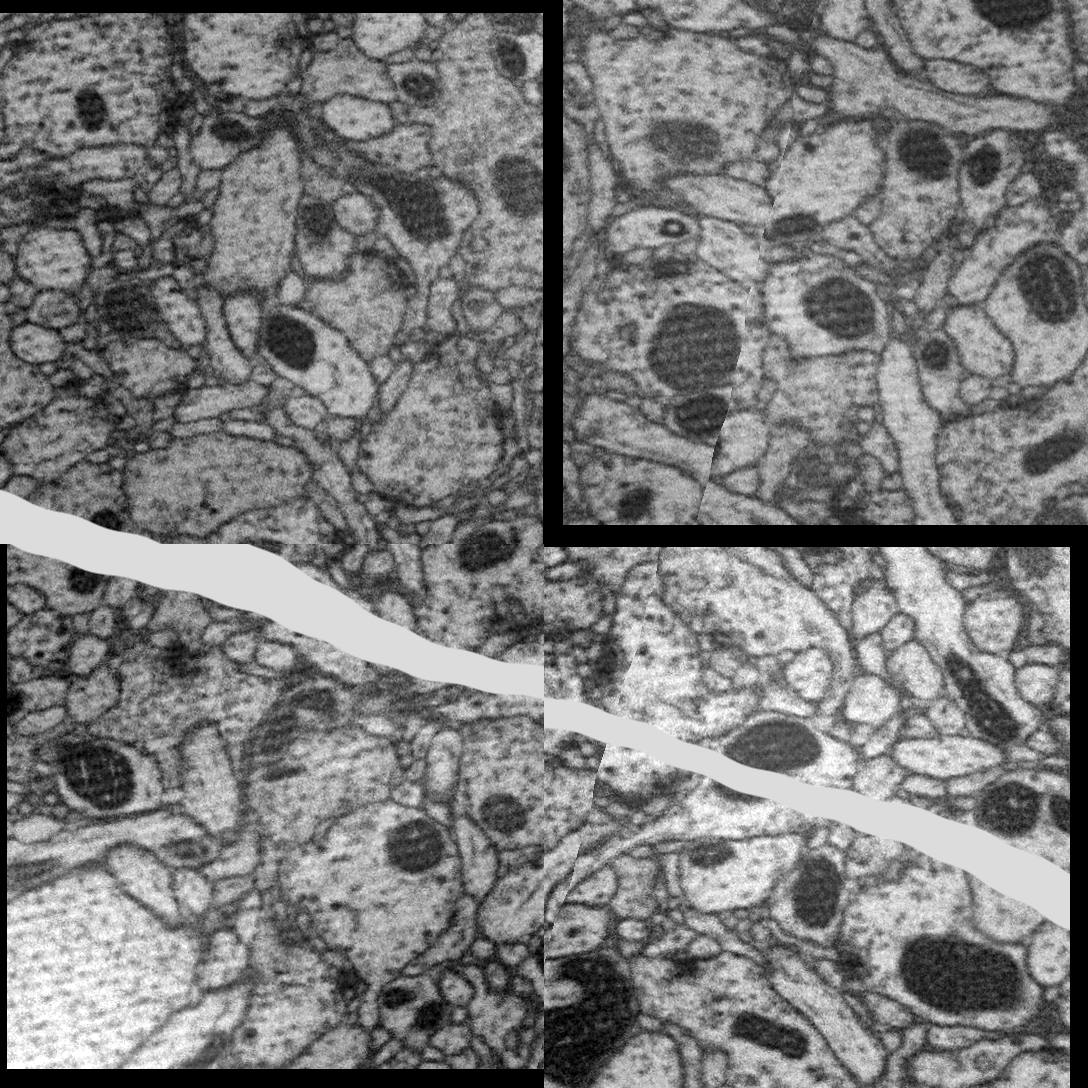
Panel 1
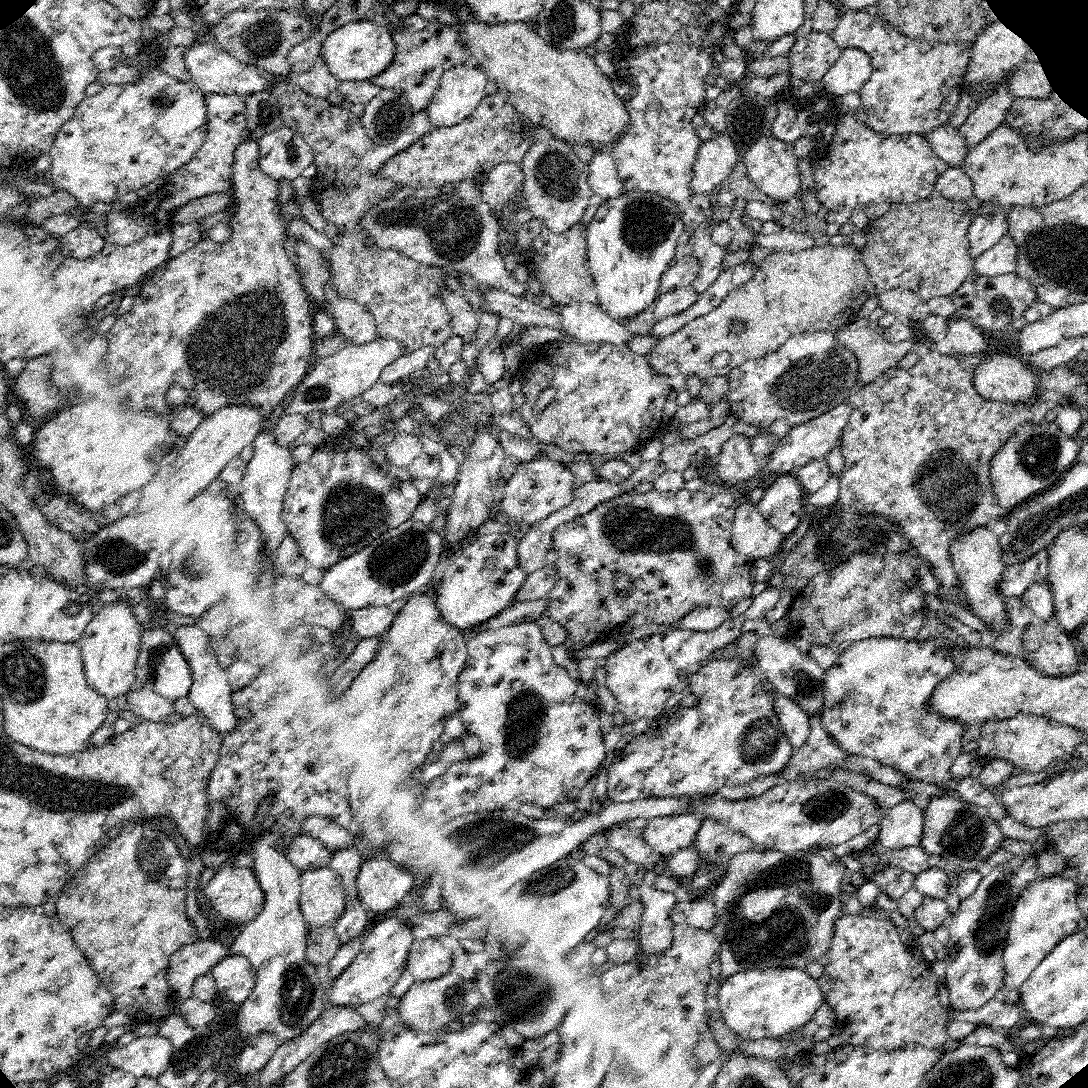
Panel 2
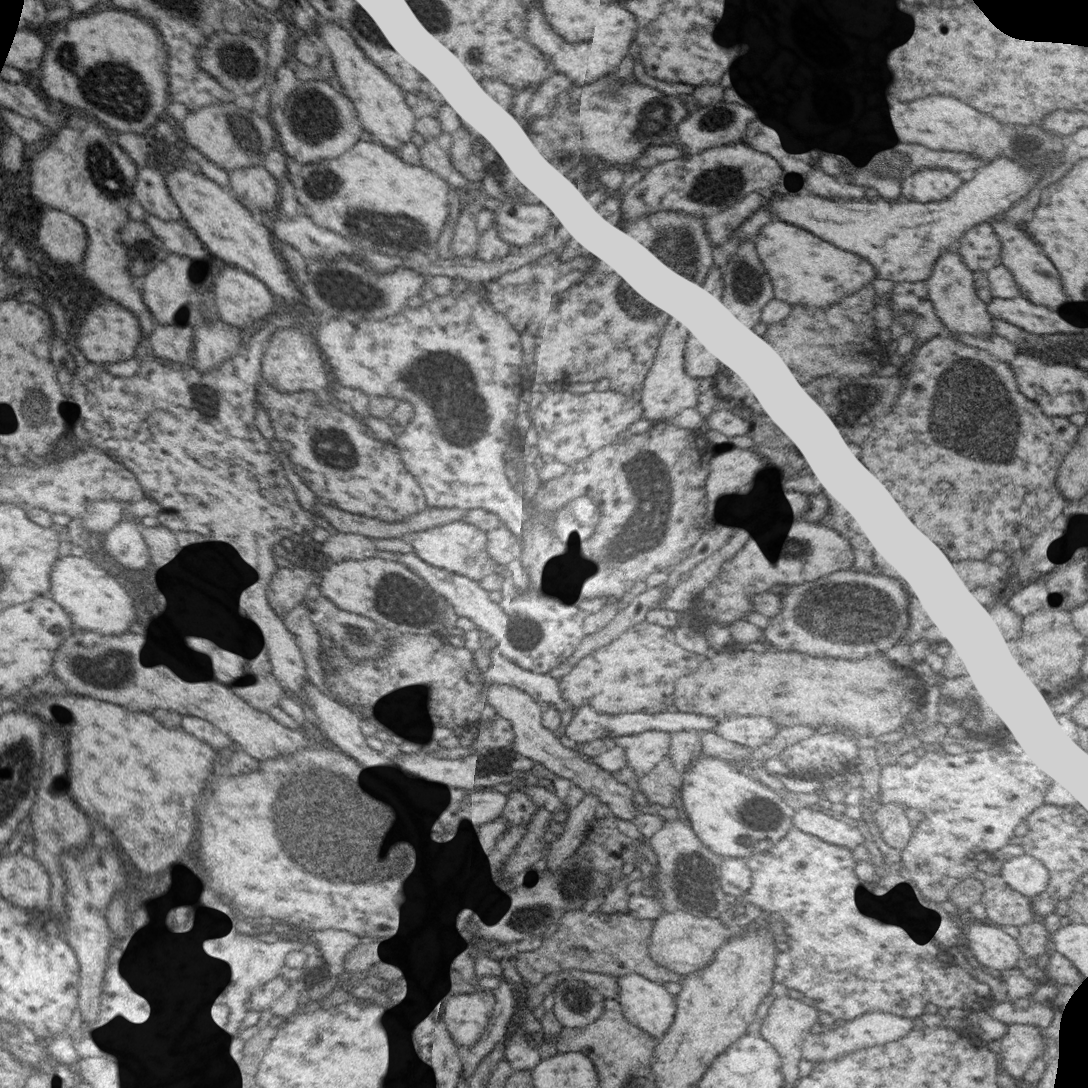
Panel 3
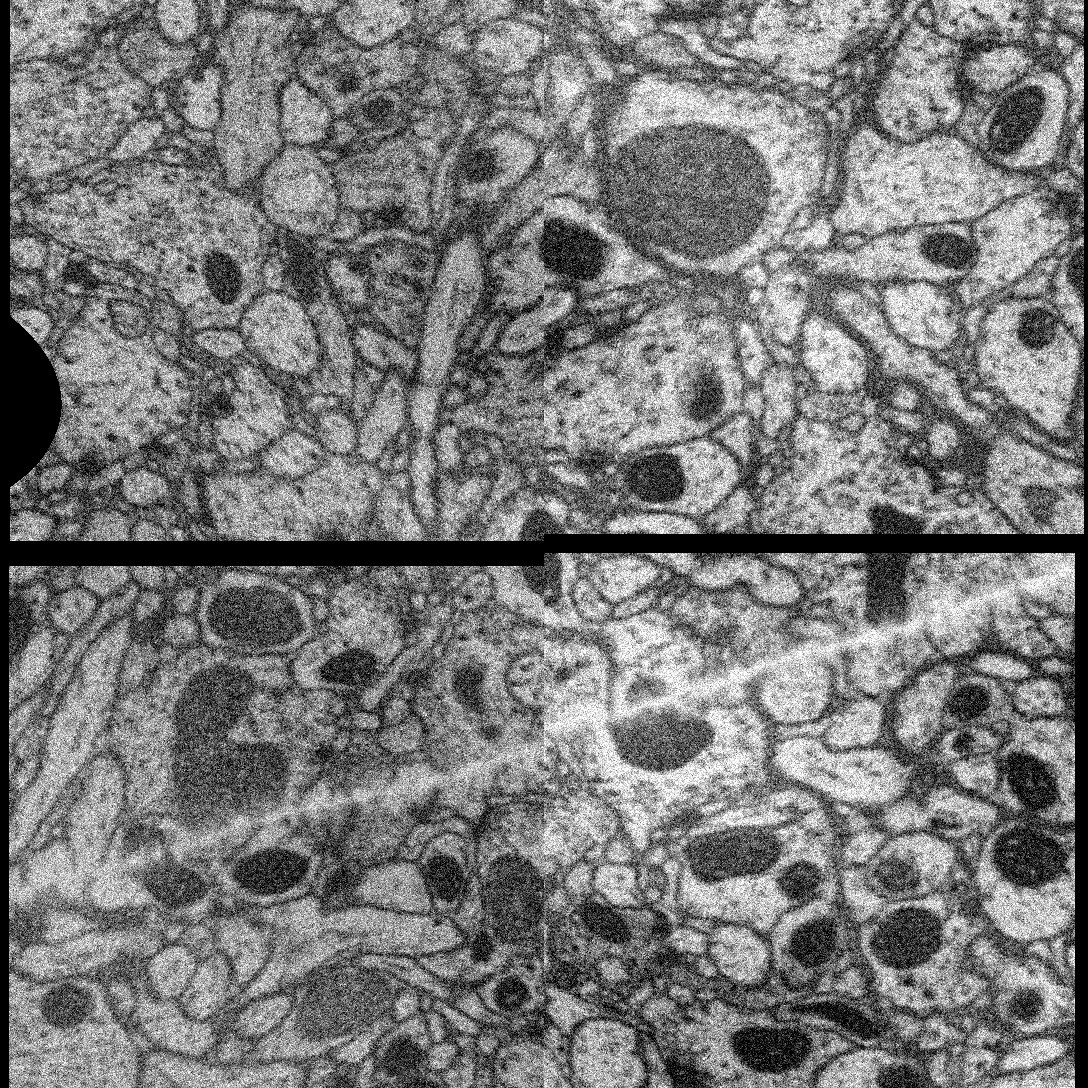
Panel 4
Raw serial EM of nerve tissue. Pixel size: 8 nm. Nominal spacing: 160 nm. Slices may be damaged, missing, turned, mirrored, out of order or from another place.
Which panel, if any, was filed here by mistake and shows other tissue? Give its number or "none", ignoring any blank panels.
none

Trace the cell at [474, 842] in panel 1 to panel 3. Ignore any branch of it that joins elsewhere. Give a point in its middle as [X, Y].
[667, 394]

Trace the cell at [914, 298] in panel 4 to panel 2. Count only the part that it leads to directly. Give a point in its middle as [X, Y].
[108, 645]

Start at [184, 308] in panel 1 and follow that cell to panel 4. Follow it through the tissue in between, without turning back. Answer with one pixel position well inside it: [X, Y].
[221, 344]

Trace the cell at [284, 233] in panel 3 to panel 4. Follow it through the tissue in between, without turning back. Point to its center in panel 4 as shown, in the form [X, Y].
[763, 817]

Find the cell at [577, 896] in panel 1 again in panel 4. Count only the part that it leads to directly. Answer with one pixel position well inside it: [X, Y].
[616, 884]

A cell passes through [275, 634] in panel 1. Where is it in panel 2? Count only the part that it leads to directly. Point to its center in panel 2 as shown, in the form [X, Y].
[782, 506]

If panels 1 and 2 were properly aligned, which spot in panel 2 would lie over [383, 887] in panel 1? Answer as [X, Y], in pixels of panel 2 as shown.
[889, 710]

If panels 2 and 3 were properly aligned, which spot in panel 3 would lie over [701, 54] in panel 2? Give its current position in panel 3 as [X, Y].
[887, 938]

